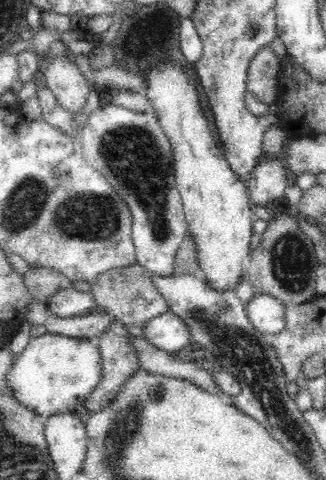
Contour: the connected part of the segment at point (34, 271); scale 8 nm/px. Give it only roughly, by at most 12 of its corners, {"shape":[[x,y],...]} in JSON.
{"shape":[[29,268],[24,285],[45,303],[73,281],[48,268]]}

